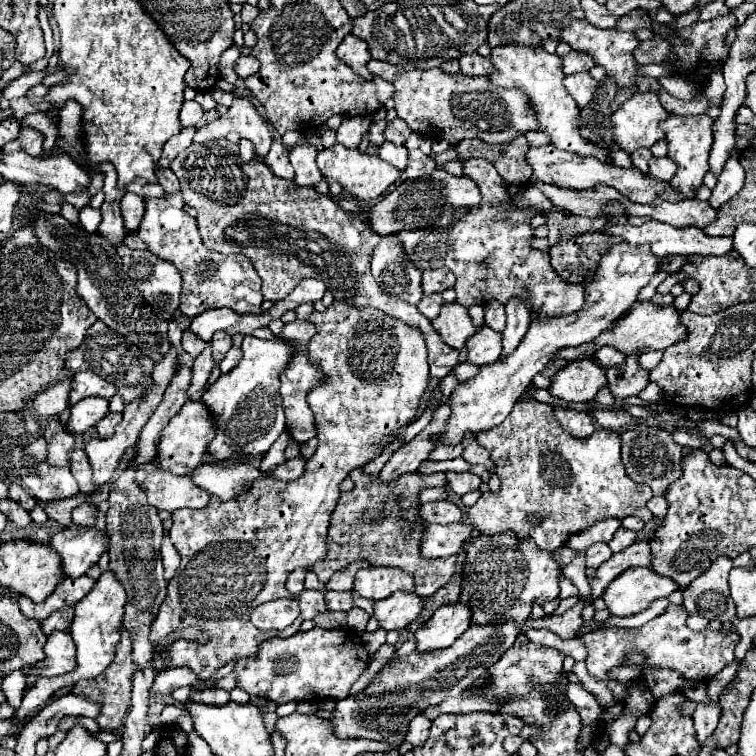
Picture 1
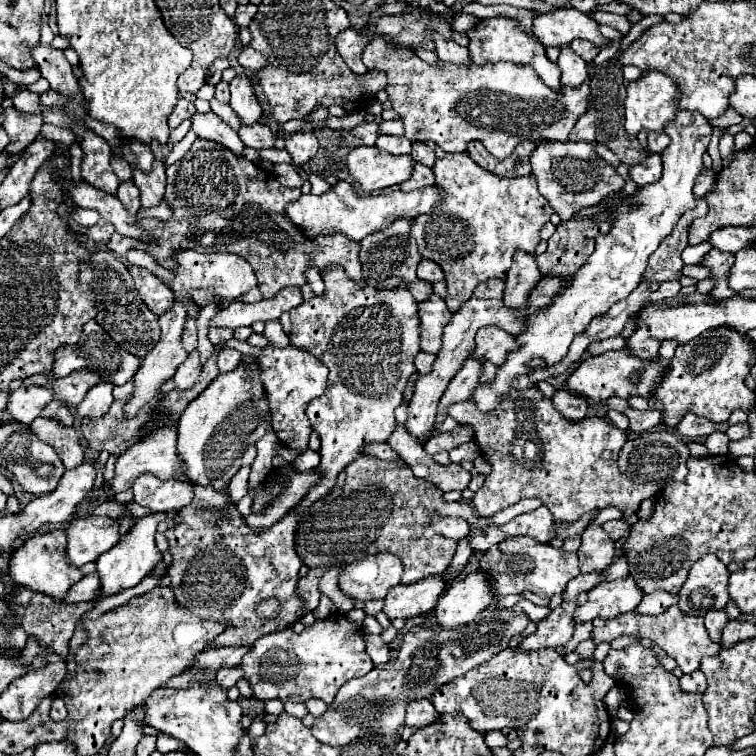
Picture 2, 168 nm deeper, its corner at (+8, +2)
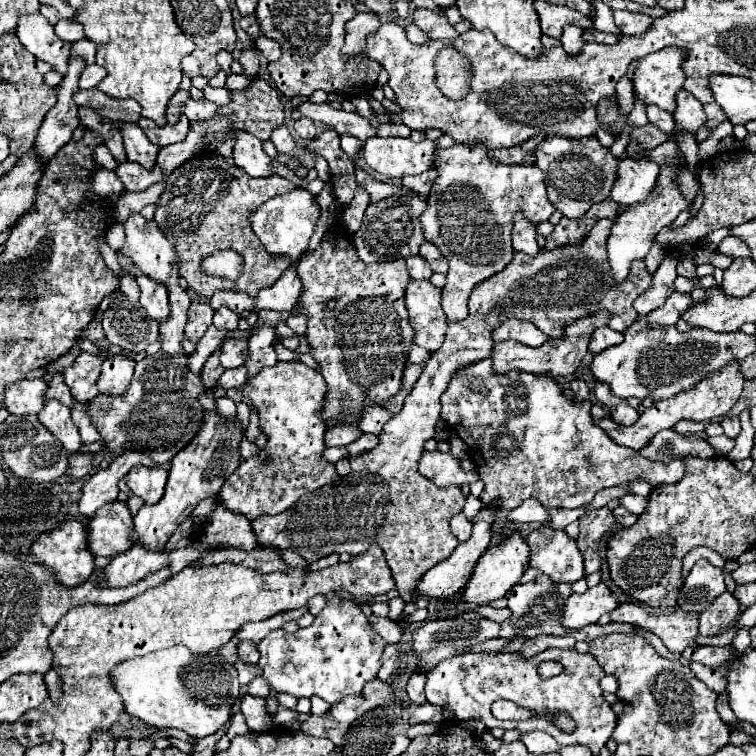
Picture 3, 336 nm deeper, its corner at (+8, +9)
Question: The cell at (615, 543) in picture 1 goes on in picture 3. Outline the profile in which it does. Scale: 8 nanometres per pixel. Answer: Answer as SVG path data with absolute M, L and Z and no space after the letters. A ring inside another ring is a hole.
M620 506L614 510L614 518L616 518L616 522L618 522L620 526L632 526L632 524L636 522L636 516L630 514L628 510L620 508Z

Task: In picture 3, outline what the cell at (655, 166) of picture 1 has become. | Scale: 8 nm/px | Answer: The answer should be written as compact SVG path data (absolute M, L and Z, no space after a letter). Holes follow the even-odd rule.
M624 158L618 164L618 180L612 188L612 200L620 206L640 202L654 188L660 166L652 160Z

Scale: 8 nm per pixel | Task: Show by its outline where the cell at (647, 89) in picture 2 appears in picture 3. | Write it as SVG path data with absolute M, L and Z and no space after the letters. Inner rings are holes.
M664 48L642 58L632 78L634 96L646 106L656 104L666 112L674 112L674 98L684 84L684 72L680 66L682 50L678 48Z

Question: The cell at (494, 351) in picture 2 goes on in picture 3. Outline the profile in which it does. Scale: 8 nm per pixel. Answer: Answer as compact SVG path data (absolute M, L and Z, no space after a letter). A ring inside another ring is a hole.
M506 320L498 328L494 328L494 342L516 340L526 346L540 346L548 340L544 332L540 332L532 322L526 320Z

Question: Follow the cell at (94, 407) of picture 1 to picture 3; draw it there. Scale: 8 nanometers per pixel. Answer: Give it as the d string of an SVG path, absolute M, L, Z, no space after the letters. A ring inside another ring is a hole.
M120 354L106 358L102 364L102 374L98 378L98 390L102 394L120 396L122 392L126 392L130 380L132 380L134 366L136 366L134 360L120 356Z

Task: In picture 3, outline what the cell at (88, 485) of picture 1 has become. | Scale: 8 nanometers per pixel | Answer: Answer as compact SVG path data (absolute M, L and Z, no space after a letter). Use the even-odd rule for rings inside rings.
M50 400L44 404L42 412L38 414L38 420L62 442L62 446L68 450L68 454L80 450L82 440L70 418L70 408L66 408L58 400Z

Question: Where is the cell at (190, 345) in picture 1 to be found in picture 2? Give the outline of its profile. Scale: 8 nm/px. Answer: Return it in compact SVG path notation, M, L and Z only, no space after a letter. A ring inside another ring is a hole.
M188 319L186 327L184 327L184 335L182 335L182 345L188 353L192 353L196 349L196 325L192 319Z

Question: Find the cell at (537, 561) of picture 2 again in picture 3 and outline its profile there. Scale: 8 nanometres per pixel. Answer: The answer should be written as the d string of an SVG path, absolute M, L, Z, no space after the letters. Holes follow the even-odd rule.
M540 526L526 536L526 544L530 548L528 568L538 568L552 582L572 584L584 578L582 554L576 548L576 540L566 532Z

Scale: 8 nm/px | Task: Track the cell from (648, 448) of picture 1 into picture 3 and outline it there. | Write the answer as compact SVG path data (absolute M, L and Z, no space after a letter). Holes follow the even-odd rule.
M662 430L658 432L646 448L640 448L638 454L642 458L648 458L652 462L672 462L684 456L700 456L700 458L712 458L716 452L710 448L706 438L700 436L682 436L674 430Z

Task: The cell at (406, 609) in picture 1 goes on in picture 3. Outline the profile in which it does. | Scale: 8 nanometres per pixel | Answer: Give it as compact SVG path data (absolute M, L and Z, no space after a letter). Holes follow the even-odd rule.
M490 506L490 508L482 508L478 512L478 516L474 518L474 530L472 530L472 536L466 540L466 542L460 542L456 546L456 550L446 558L442 560L442 564L436 564L434 568L430 568L430 572L426 572L426 576L422 576L422 584L418 584L418 596L428 596L428 598L436 598L436 600L446 600L450 598L452 594L456 594L458 590L462 590L462 586L468 582L470 574L472 574L472 568L474 564L478 562L478 558L484 554L490 538L492 538L492 532L490 532L490 526L494 522L494 512L496 512L496 506Z

